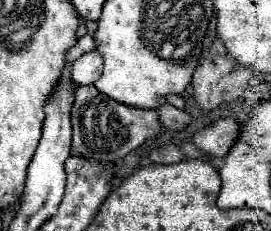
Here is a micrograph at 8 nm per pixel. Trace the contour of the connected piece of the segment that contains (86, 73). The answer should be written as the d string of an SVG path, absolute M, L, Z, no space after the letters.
M94 50L86 52L72 64L72 80L78 86L94 84L100 78L100 74L102 74L102 58Z

